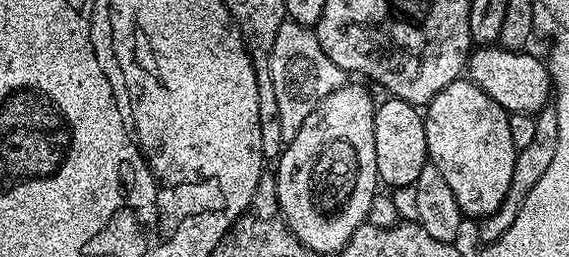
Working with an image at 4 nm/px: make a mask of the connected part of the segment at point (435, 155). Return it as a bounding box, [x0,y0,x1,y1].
[425,78,516,217]

